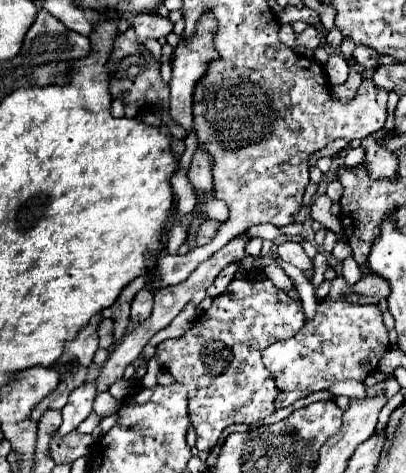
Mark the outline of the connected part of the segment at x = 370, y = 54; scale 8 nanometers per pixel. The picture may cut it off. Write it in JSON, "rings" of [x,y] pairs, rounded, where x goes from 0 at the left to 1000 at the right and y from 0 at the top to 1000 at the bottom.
{"rings":[[[879,95],[869,108],[869,125],[901,146],[924,144],[933,137],[936,116],[924,104],[909,104],[899,95]]]}

